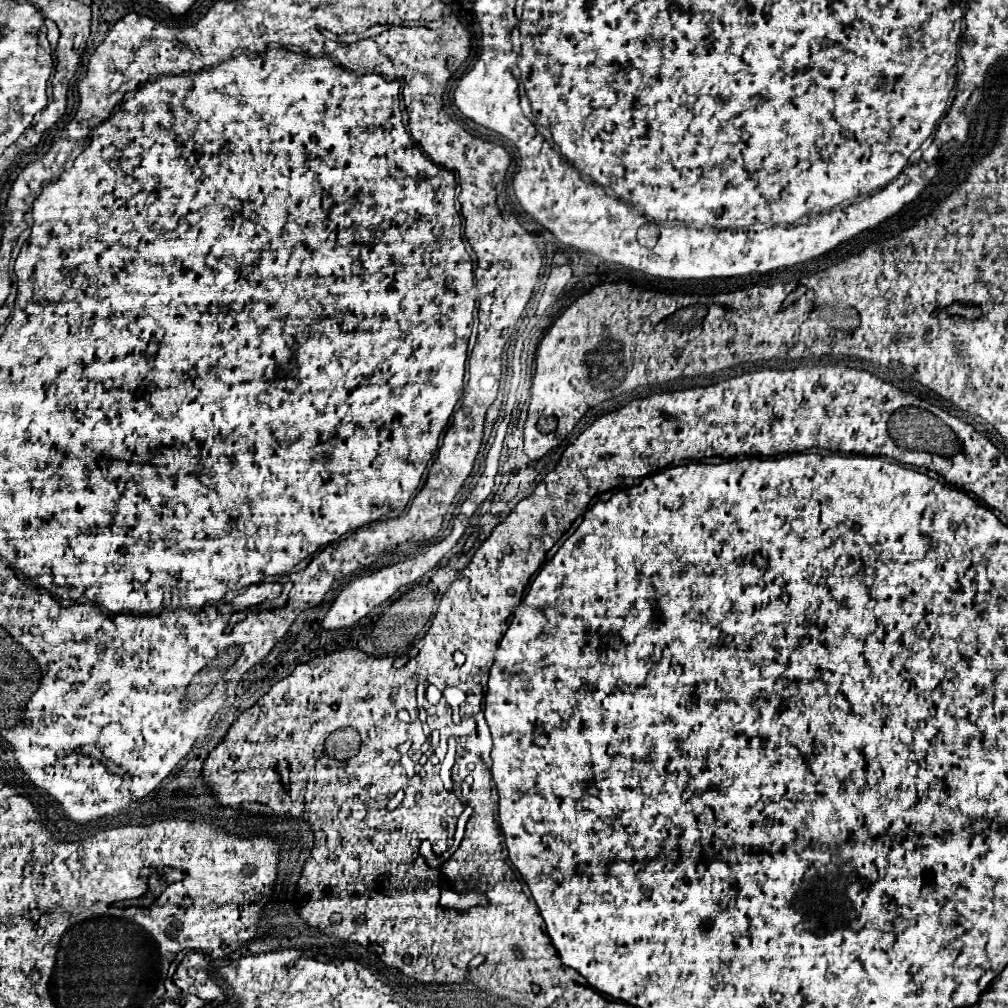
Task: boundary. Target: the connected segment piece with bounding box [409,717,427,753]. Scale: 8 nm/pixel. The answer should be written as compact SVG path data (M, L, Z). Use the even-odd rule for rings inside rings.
M426 717L422 719L422 721L416 722L416 725L412 725L412 722L410 723L410 735L412 739L412 735L414 735L414 737L416 737L416 739L418 739L418 741L416 741L416 739L414 739L414 743L416 743L416 745L418 745L418 747L416 747L416 751L418 751L418 753L422 753L420 751L420 747L421 745L427 740L427 735L426 735Z

